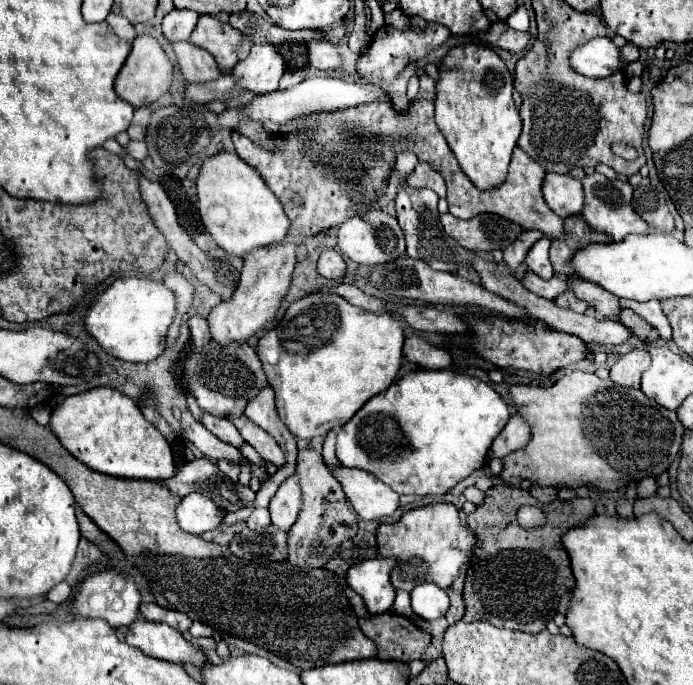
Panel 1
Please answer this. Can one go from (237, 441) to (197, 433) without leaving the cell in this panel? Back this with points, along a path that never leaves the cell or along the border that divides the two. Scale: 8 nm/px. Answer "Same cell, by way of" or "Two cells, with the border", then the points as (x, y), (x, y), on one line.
Two cells, with the border (202, 421), (205, 428), (217, 436), (219, 440), (240, 449)

